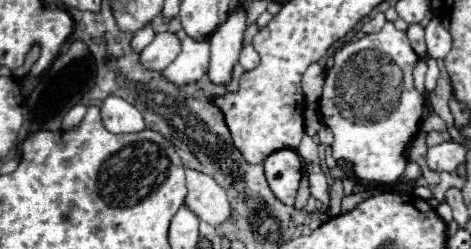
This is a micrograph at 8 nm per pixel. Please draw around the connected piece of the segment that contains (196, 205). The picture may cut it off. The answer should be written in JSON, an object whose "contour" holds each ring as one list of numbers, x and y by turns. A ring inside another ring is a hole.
{"contour":[[186,170,186,184,188,184,188,196,184,204,200,220,216,226,230,218,230,204,226,192,216,184,214,178,198,170]]}

